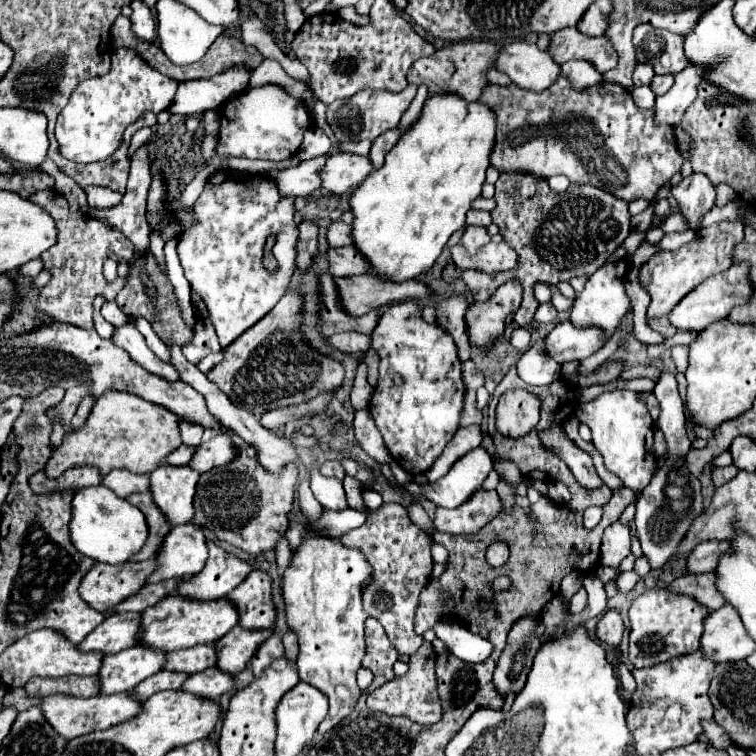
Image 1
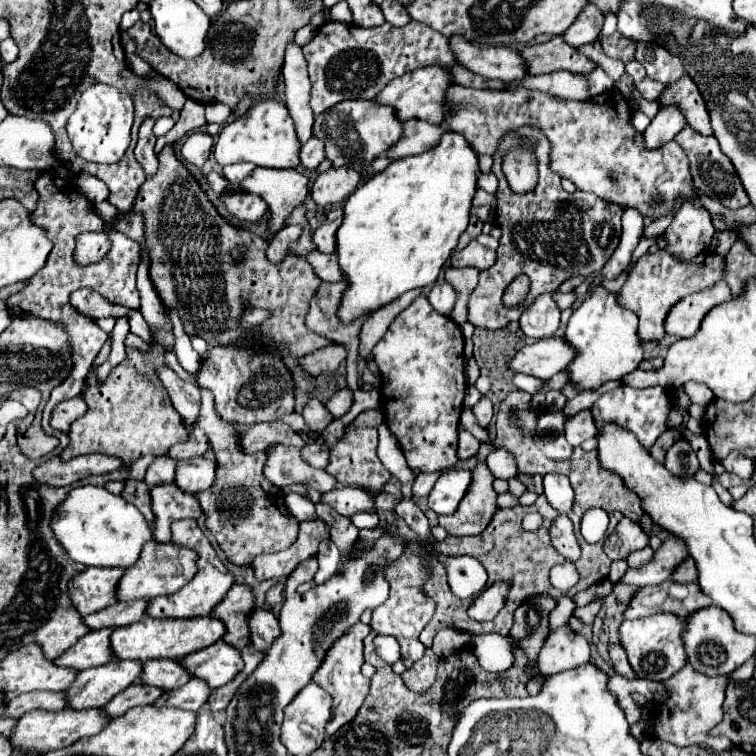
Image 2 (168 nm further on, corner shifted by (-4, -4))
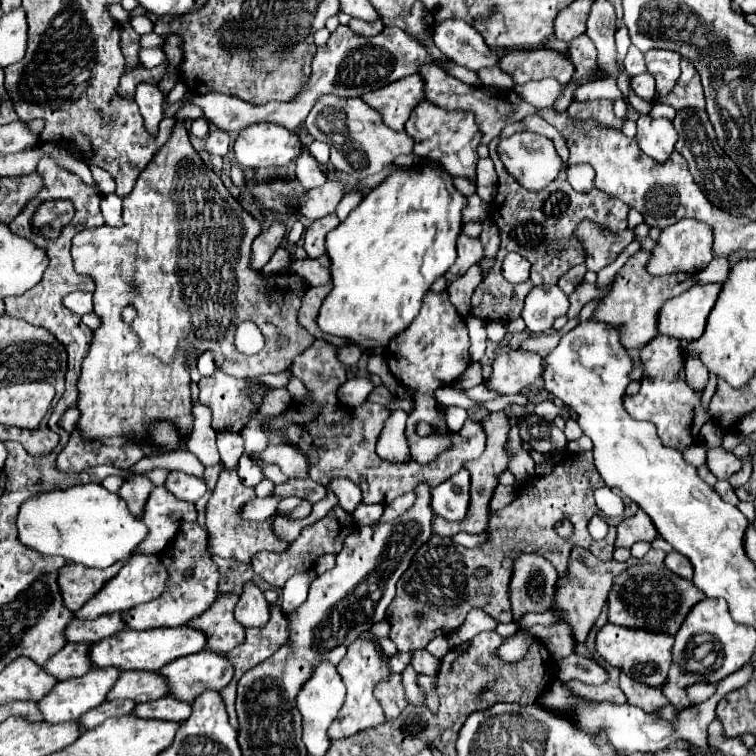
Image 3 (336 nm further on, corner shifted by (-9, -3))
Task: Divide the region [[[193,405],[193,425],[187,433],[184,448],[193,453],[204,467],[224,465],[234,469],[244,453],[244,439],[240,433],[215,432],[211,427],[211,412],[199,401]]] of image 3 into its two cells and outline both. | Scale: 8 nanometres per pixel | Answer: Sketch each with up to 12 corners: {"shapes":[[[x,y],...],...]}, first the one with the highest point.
{"shapes":[[[193,405],[184,448],[204,467],[220,465],[211,412]],[[217,432],[223,469],[234,469],[244,453],[240,433]]]}

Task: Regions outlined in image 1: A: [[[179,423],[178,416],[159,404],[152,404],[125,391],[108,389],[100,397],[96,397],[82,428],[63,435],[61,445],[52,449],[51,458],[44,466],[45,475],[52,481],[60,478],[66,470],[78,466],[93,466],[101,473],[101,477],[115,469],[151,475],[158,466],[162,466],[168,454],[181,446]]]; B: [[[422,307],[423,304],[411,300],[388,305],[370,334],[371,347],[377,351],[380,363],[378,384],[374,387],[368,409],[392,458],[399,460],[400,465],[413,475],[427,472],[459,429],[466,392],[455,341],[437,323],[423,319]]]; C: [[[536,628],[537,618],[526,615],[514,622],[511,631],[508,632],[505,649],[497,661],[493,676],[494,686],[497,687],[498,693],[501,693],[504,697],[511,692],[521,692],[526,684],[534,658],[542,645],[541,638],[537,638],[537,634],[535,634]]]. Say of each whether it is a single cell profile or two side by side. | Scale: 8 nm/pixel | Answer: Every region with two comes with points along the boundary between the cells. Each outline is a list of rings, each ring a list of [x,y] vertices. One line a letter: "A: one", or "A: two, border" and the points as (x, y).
A: one
B: one
C: one

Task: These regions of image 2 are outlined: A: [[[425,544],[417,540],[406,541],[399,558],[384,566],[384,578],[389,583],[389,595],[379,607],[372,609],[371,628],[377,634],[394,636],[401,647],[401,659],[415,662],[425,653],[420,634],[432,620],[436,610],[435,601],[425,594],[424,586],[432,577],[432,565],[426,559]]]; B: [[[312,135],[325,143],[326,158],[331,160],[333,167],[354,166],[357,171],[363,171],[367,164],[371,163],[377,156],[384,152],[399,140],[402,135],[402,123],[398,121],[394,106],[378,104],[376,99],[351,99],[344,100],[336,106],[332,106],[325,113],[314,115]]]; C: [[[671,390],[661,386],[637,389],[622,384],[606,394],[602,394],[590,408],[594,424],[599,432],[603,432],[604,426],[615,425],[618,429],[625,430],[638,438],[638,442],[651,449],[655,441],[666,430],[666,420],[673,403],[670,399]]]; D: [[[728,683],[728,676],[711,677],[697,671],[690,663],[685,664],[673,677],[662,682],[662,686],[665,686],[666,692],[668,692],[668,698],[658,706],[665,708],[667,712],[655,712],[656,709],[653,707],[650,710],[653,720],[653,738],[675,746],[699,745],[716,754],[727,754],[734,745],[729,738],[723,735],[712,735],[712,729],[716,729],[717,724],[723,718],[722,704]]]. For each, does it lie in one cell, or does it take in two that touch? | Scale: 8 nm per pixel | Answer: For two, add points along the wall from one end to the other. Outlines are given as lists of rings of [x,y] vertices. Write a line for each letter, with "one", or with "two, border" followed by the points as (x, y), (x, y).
A: one
B: one
C: one
D: one

